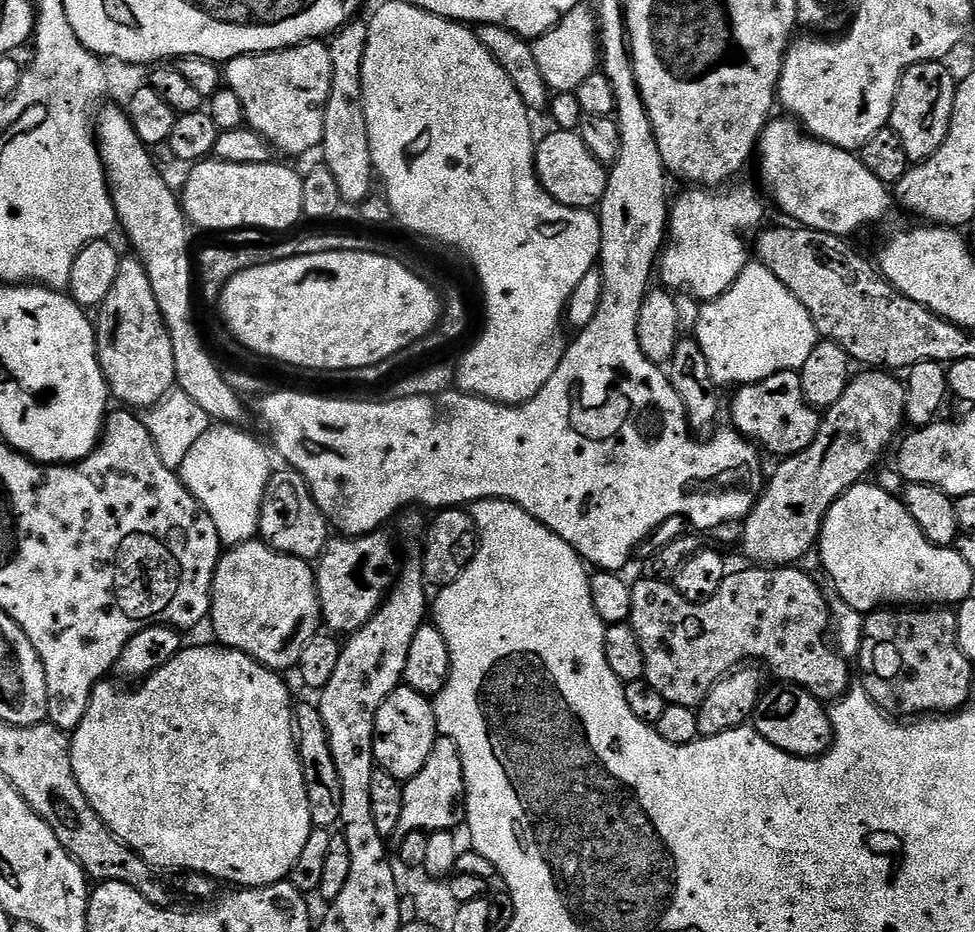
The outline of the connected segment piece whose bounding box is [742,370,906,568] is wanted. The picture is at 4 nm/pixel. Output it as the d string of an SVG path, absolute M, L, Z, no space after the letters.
M864 370L849 379L846 390L832 408L827 409L826 415L820 421L820 429L814 442L805 452L793 456L785 456L779 461L776 473L767 477L760 499L743 521L744 552L751 563L766 568L782 568L796 566L808 551L817 547L820 531L824 525L824 516L834 506L834 502L846 490L861 483L864 476L884 456L884 451L901 435L900 427L905 427L906 406L905 385L895 380L893 373L888 370Z

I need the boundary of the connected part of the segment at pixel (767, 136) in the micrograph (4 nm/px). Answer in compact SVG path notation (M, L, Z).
M784 118L788 120L773 119L768 127L764 129L758 145L758 160L760 156L760 180L764 183L763 191L776 199L776 204L789 216L789 221L795 222L797 225L805 228L813 228L819 232L832 232L835 236L851 237L851 232L856 232L859 228L864 228L867 224L872 224L875 220L880 220L888 212L888 207L894 204L894 196L890 191L889 185L884 184L878 178L874 178L874 174L870 174L870 170L866 170L866 166L860 160L859 155L847 152L844 148L836 148L833 144L828 144L825 140L818 140L807 135L799 123L792 118Z

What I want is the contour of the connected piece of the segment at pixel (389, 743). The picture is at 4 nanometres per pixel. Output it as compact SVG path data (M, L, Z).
M401 686L395 688L382 702L376 715L374 726L374 754L376 763L381 769L401 782L414 778L422 766L426 766L426 758L430 758L430 750L434 750L436 731L436 709L429 697L418 694L414 689Z

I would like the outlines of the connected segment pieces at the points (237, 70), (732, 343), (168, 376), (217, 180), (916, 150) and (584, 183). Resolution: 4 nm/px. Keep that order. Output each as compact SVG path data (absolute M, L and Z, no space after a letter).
M309 42L294 48L280 48L276 52L236 56L226 64L226 84L234 90L234 94L238 94L238 102L242 102L247 127L263 136L277 153L285 152L288 156L304 156L323 145L324 111L330 98L331 81L330 50L324 42Z
M749 262L730 290L703 305L696 332L702 337L706 363L718 386L753 384L779 372L797 371L818 342L806 306L758 262Z
M128 254L117 263L116 280L96 314L96 353L109 393L129 409L152 409L176 388L174 346L150 286L150 274L135 255Z
M215 158L201 160L191 165L188 177L184 180L182 207L184 215L193 225L205 228L208 232L232 232L235 228L265 228L268 232L284 232L302 220L302 186L304 177L298 171L287 168L284 164L269 162L242 166L227 164Z
M927 60L910 66L900 79L890 127L894 134L898 134L898 138L902 138L902 146L909 161L928 160L948 137L958 80L957 77L952 77L952 72L946 65L947 63L938 60Z
M579 131L552 133L536 144L536 177L540 184L562 206L592 210L599 205L606 194L609 169L590 150L586 150L586 142L582 142Z

